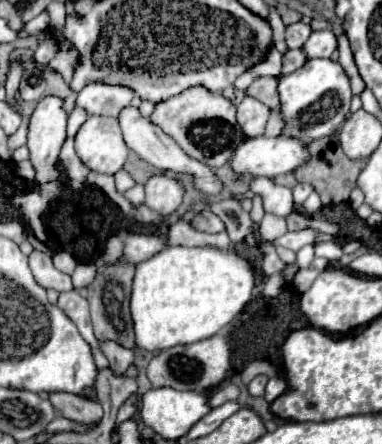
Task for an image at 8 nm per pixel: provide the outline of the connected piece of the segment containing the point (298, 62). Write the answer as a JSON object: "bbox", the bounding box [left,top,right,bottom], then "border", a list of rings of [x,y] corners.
{"bbox":[278,49,306,77],"border":[[[300,49],[286,51],[284,57],[282,57],[282,71],[280,71],[278,77],[284,77],[284,75],[288,75],[288,73],[300,69],[304,63],[306,63],[306,57],[304,57],[304,53],[302,53]]]}

